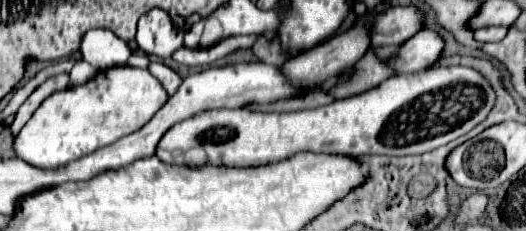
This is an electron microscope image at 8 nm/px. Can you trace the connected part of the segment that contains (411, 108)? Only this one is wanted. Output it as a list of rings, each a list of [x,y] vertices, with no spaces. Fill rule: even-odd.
[[[440,66],[414,72],[410,76],[392,76],[380,86],[344,100],[334,100],[328,106],[300,112],[254,112],[250,108],[220,108],[198,112],[188,120],[174,124],[158,142],[156,156],[168,164],[186,164],[186,166],[204,166],[204,164],[224,164],[224,166],[260,166],[284,160],[298,152],[326,152],[326,154],[386,154],[386,156],[412,156],[426,154],[434,148],[440,148],[464,134],[474,126],[484,122],[496,106],[496,92],[490,80],[468,66]]]

